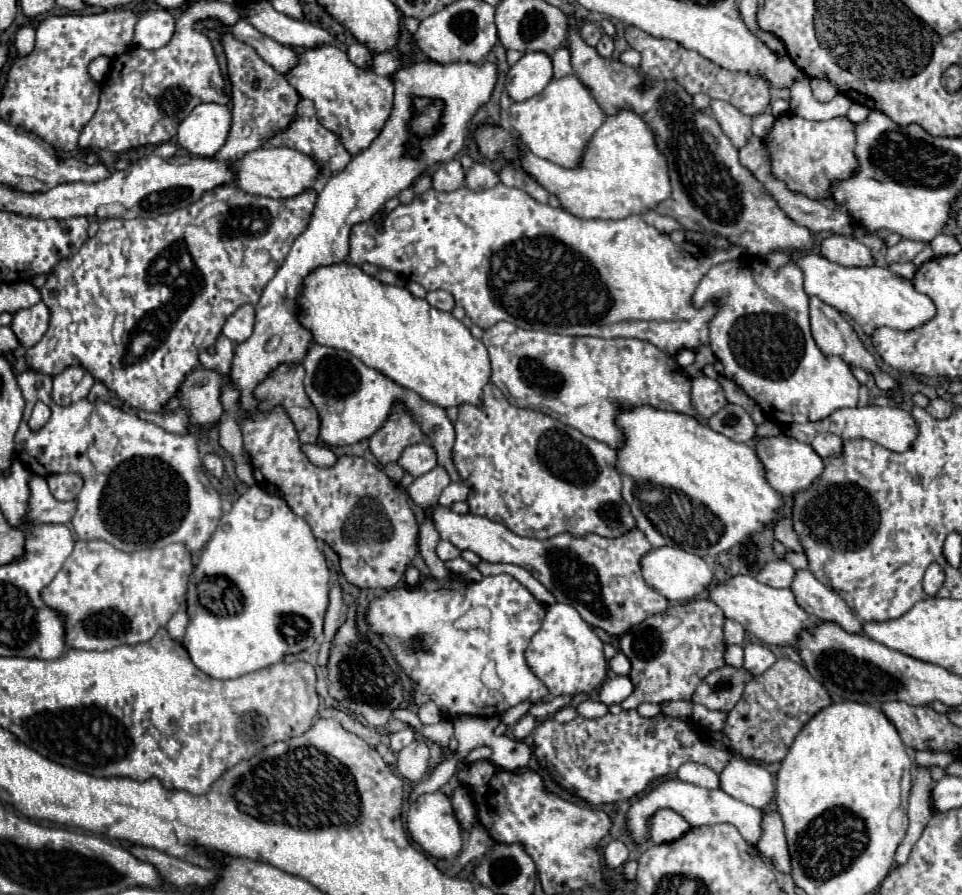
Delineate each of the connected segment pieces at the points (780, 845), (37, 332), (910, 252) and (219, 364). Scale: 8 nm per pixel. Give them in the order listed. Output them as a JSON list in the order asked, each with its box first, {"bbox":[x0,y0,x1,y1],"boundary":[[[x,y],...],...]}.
[{"bbox":[756,810,790,872],"boundary":[[[764,810],[762,818],[762,836],[756,848],[782,872],[790,872],[790,854],[784,838],[782,818],[776,810]]]},{"bbox":[12,302,50,348],"boundary":[[[38,302],[30,308],[24,308],[24,310],[18,310],[12,318],[12,332],[16,334],[18,342],[26,348],[34,346],[46,332],[48,328],[48,320],[50,320],[50,312],[46,308],[44,302]]]},{"bbox":[886,240,924,262],"boundary":[[[900,240],[896,246],[890,246],[886,252],[886,262],[910,262],[920,250],[924,250],[924,242],[914,242],[914,240]]]},{"bbox":[200,334,234,376],"boundary":[[[220,334],[214,346],[216,346],[216,352],[214,352],[214,354],[202,352],[202,354],[200,354],[200,362],[202,362],[204,368],[214,370],[214,372],[220,372],[222,376],[226,376],[226,374],[230,372],[230,366],[232,366],[234,344],[228,344],[228,338]]]}]

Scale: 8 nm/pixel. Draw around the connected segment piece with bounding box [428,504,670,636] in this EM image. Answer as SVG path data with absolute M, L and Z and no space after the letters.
M440 504L430 508L428 514L442 540L452 542L458 550L474 550L486 562L508 562L526 568L556 596L558 602L574 606L588 624L606 630L610 636L620 636L628 628L640 624L646 616L664 612L670 606L668 600L654 592L640 574L640 558L652 546L638 528L632 528L632 532L618 538L596 534L576 538L572 534L558 534L548 540L536 540L522 538L500 522L492 522L472 512L456 514Z

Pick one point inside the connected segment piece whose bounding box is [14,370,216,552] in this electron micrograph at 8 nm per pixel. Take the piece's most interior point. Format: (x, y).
(127, 464)

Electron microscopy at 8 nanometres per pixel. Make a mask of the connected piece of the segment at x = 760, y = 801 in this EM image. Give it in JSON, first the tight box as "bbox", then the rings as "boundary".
{"bbox":[720,754,774,808],"boundary":[[[732,754],[720,772],[720,788],[736,800],[754,808],[766,808],[774,796],[774,780],[762,764],[752,764],[740,754]]]}

